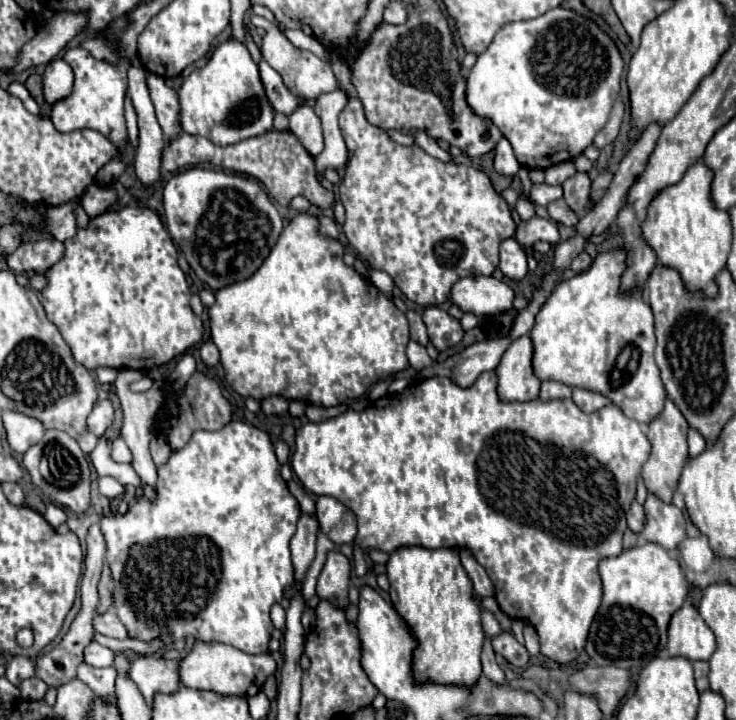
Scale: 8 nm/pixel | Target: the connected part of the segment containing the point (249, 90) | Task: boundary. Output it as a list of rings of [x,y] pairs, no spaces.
[[[227,40],[213,50],[207,66],[195,70],[179,88],[181,126],[187,134],[209,138],[217,146],[261,136],[273,126],[273,110],[265,96],[257,64],[241,42]]]

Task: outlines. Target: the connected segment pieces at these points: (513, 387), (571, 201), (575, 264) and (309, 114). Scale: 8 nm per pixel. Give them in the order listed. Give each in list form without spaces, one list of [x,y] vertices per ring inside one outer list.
[[[521,336],[505,350],[497,374],[497,394],[501,402],[529,402],[539,396],[541,382],[531,366],[533,344],[529,336]]]
[[[577,172],[575,176],[571,176],[563,182],[563,200],[577,214],[577,212],[585,210],[587,200],[589,200],[589,190],[591,190],[589,176],[583,172]]]
[[[581,252],[573,262],[571,262],[571,270],[577,274],[577,272],[583,272],[583,270],[587,270],[589,266],[591,266],[591,256],[587,254],[587,252]]]
[[[301,106],[289,116],[289,130],[297,136],[297,140],[311,156],[317,156],[323,150],[321,120],[311,106]]]

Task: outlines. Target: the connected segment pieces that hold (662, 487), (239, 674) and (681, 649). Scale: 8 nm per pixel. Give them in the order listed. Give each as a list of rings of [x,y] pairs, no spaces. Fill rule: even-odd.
[[[669,398],[665,402],[665,410],[661,412],[661,416],[655,422],[651,422],[649,430],[647,430],[647,438],[653,448],[651,448],[649,460],[643,466],[641,478],[651,494],[657,494],[657,498],[661,498],[663,502],[669,502],[669,504],[673,502],[673,492],[677,490],[681,470],[683,470],[685,462],[689,460],[689,456],[687,456],[687,430],[689,430],[687,420],[683,418],[679,408]]]
[[[195,642],[191,652],[179,662],[177,674],[181,678],[181,686],[193,690],[213,690],[215,694],[237,694],[237,696],[255,696],[265,678],[275,672],[275,660],[271,654],[245,654],[235,646],[219,644],[219,642]]]
[[[685,604],[669,624],[669,656],[683,656],[691,662],[709,660],[715,650],[715,636],[699,616],[697,608]]]

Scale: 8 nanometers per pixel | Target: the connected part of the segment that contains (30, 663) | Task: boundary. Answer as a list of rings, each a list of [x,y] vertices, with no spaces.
[[[15,656],[9,664],[7,664],[7,680],[11,684],[19,684],[21,680],[33,678],[35,676],[35,658],[27,658],[27,656]]]

